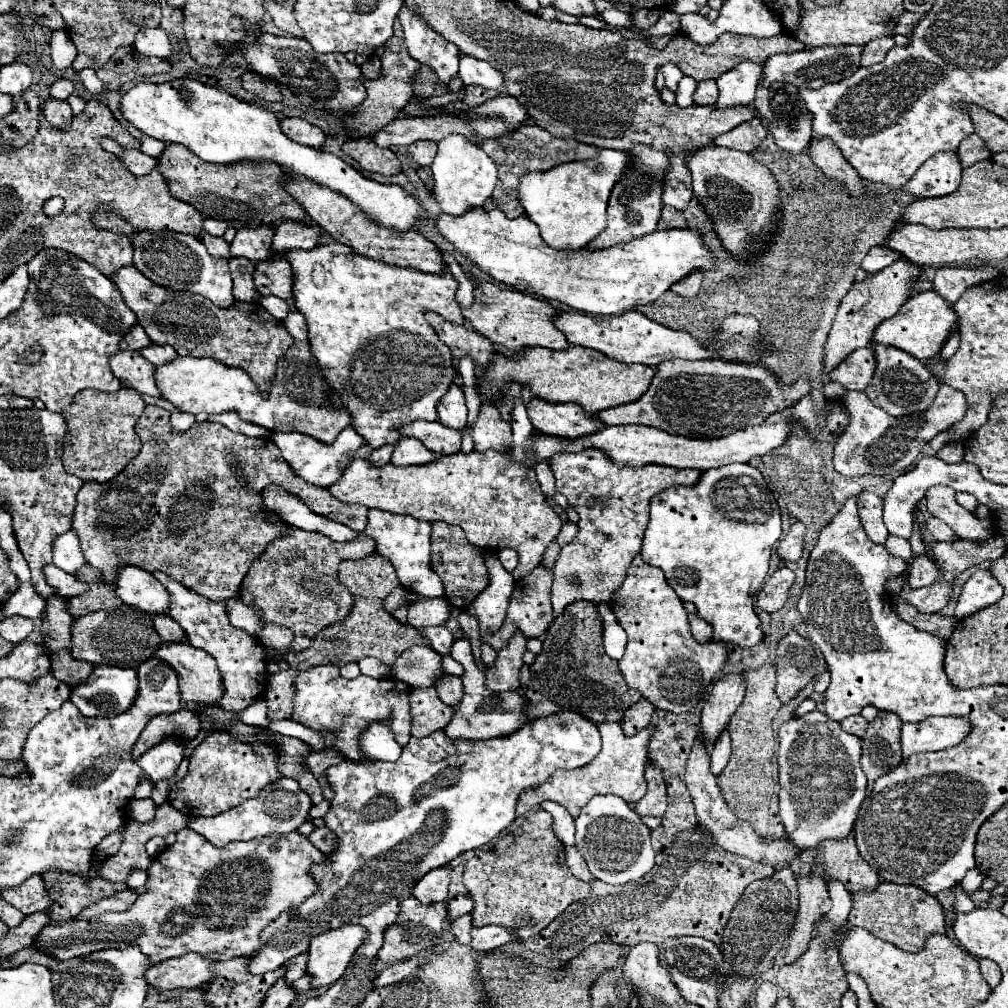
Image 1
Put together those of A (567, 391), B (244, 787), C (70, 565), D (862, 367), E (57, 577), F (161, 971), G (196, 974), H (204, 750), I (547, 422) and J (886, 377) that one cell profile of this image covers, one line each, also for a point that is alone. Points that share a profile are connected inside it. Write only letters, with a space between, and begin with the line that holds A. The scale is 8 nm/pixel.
A
B H
C
D
E
F G
I
J

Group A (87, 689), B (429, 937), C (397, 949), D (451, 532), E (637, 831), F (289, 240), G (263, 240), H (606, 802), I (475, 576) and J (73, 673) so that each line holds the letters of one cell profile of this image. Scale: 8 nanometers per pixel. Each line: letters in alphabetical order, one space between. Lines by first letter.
A
B C
D I
E H
F
G
J

